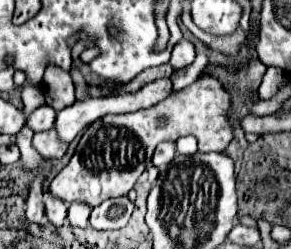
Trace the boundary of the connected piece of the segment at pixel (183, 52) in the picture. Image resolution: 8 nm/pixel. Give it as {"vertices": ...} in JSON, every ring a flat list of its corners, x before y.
{"vertices":[[182,39,176,47,174,47,174,51,172,51,172,59,170,59,170,65,178,71,178,69,184,69,184,67,188,67,192,61,194,61,194,45,190,43,190,41,186,41,186,39]]}

